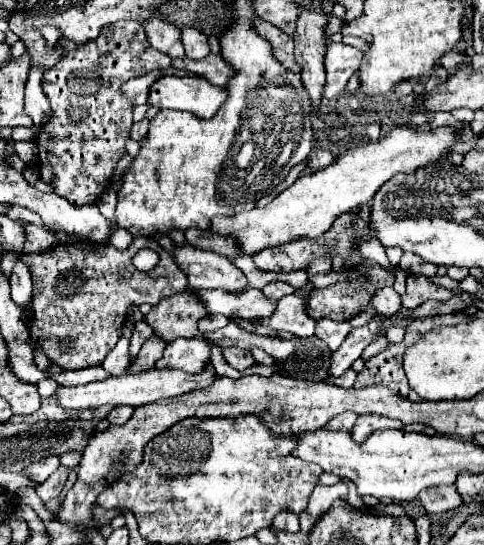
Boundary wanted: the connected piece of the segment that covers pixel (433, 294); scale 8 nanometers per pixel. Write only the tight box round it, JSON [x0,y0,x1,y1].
[403,275,453,309]

